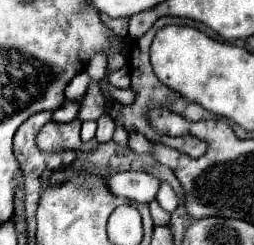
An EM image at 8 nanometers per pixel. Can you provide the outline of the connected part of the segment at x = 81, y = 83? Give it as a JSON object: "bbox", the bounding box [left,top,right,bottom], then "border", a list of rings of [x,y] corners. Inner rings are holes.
{"bbox":[65,71,91,101],"border":[[[81,71],[81,73],[71,81],[71,85],[67,87],[65,97],[67,97],[69,101],[81,101],[81,99],[85,97],[89,85],[91,85],[91,77],[89,77],[85,71]]]}

